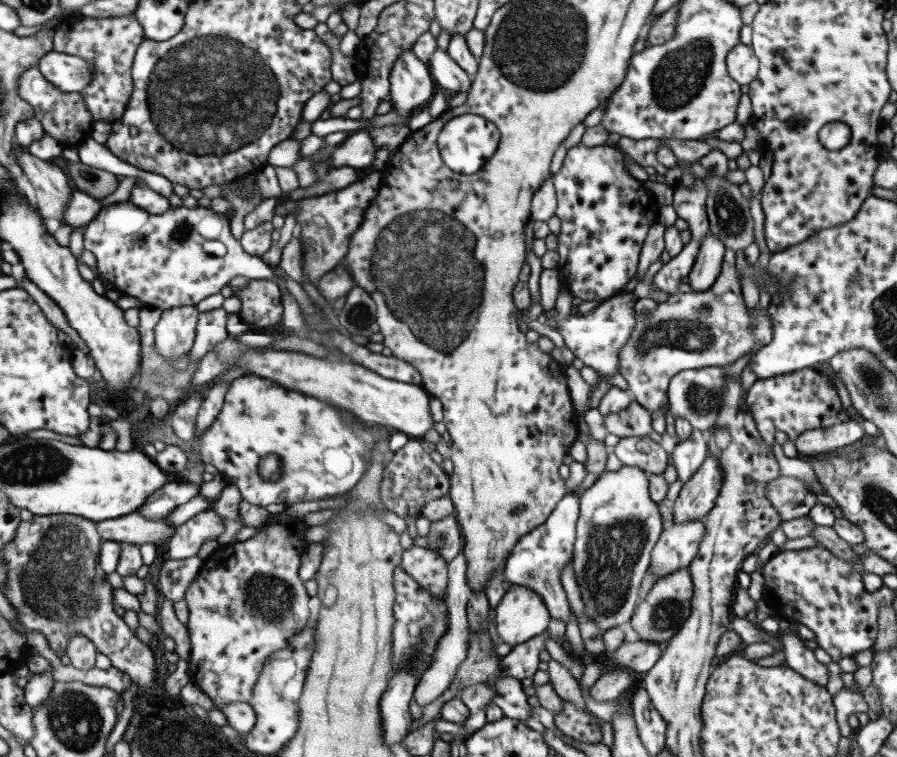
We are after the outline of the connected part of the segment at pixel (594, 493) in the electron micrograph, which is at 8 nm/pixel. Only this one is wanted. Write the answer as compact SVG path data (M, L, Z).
M623 465L616 471L604 471L579 496L572 560L585 602L584 614L596 622L600 632L632 619L652 547L664 529L659 504L649 493L648 477L641 468Z

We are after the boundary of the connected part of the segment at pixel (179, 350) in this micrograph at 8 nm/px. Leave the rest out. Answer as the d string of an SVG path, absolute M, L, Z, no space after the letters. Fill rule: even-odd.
M194 305L177 306L161 311L161 319L154 327L155 345L160 354L169 361L179 361L184 355L190 352L195 341L199 310Z

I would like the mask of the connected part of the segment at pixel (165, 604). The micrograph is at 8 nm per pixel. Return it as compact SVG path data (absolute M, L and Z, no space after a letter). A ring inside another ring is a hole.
M162 598L158 603L157 620L162 632L175 643L175 652L180 659L190 657L190 637L187 627L176 618L174 602Z

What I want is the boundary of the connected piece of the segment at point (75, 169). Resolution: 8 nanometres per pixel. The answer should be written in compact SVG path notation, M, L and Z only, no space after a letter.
M68 162L66 174L76 191L84 192L98 200L105 199L119 188L116 175L81 162Z

